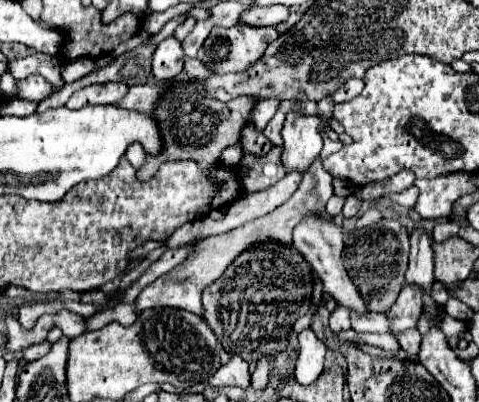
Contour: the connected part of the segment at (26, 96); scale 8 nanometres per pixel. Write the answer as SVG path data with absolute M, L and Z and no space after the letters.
M32 74L24 80L16 80L16 98L20 100L32 100L32 102L40 102L46 96L54 94L58 88L54 84L50 84L44 76L40 74Z

